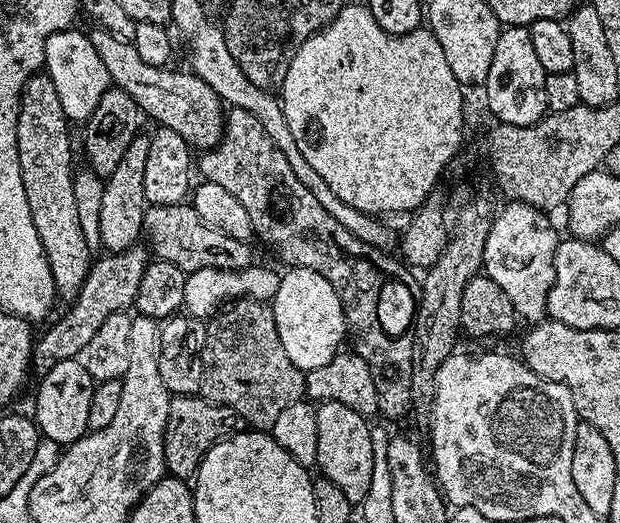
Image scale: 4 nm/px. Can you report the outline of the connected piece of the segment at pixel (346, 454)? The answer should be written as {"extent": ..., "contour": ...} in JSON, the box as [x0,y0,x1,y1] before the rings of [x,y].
{"extent":[315,401,373,506],"contour":[[[322,401],[316,407],[317,458],[315,464],[333,486],[340,488],[352,506],[362,505],[369,494],[369,481],[373,478],[372,425],[368,417],[341,402]]]}

